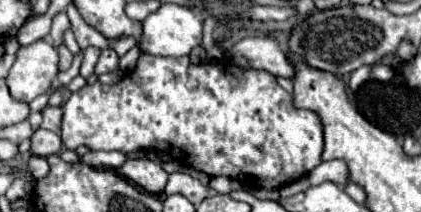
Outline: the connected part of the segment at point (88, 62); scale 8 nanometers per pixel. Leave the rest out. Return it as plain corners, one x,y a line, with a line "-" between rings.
87,47
85,51
83,51
83,63
81,63
81,77
89,77
89,75
93,75
93,69
95,69
95,63
97,63
97,59
99,59
99,53
101,53
101,49
95,49
95,47

